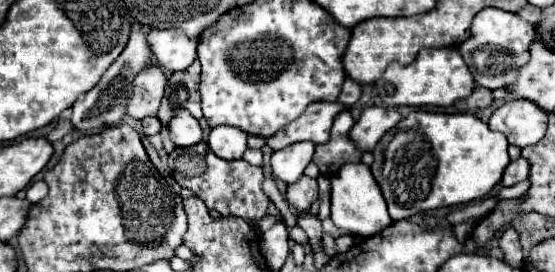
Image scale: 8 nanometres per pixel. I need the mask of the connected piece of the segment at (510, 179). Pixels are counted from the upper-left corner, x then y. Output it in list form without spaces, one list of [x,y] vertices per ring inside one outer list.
[[[518,158],[516,162],[510,162],[510,166],[504,170],[502,186],[514,186],[514,184],[526,180],[528,172],[530,172],[530,162],[526,158]]]

